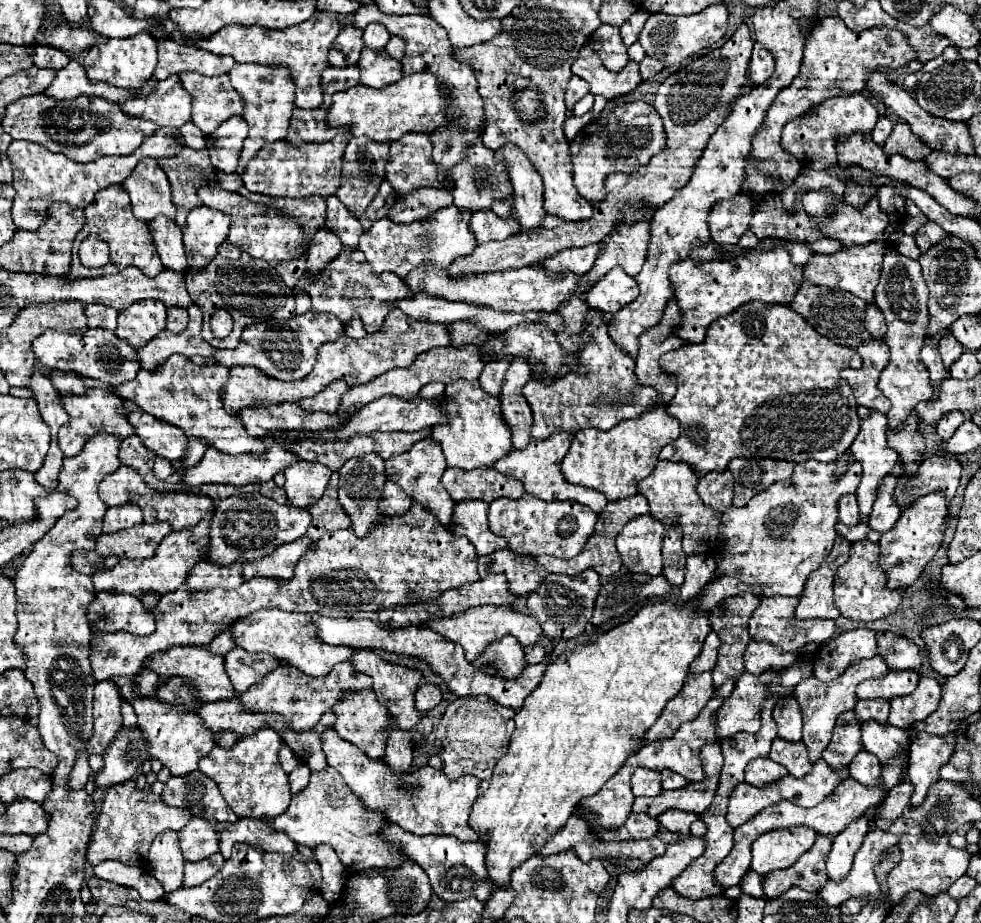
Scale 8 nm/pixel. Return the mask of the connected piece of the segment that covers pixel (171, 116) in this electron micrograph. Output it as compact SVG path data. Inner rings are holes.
M172 75L164 81L156 81L152 93L128 99L122 111L130 117L142 117L154 121L160 127L180 129L190 121L192 97L182 87L180 75Z

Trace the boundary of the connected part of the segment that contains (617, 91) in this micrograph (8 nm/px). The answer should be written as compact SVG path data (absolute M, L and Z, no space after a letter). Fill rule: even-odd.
M588 45L582 47L576 63L572 65L572 73L588 81L590 93L602 95L606 101L632 93L644 81L638 71L638 63L630 61L620 73L612 73L600 63L600 59L596 59L596 53Z

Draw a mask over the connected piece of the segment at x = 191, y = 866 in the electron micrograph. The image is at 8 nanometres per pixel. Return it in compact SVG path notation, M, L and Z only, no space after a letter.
M220 853L210 855L208 859L202 859L202 861L196 861L196 863L186 863L186 879L184 879L184 885L204 883L206 879L210 879L220 871L222 863L224 863L224 859L222 859Z

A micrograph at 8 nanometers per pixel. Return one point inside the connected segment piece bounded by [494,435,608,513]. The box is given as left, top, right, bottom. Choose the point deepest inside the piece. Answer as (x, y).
(538, 466)

